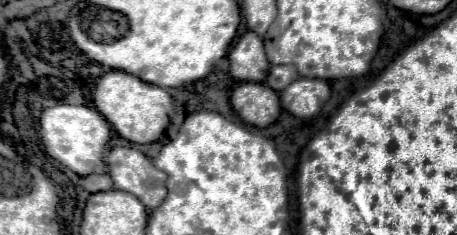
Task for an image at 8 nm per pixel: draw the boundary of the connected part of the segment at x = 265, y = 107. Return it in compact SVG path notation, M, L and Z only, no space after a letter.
M238 84L230 96L232 108L252 126L266 128L280 116L278 94L266 84Z

